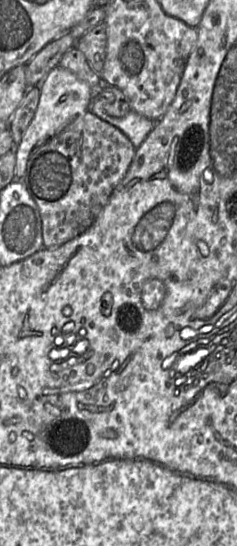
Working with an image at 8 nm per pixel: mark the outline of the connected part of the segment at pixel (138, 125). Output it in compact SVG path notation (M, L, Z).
M94 92L89 111L101 120L121 130L133 144L135 149L140 147L147 135L154 128L156 122L134 111L130 111L127 115L120 118L109 116L101 108L98 100L94 99Z

